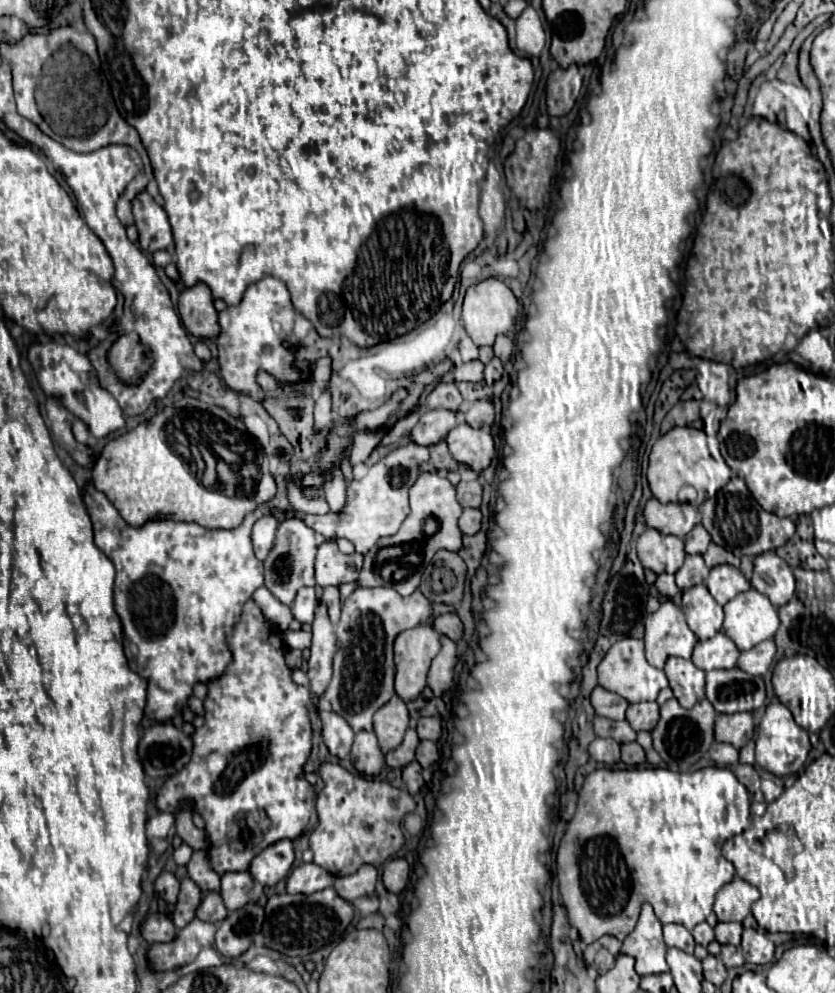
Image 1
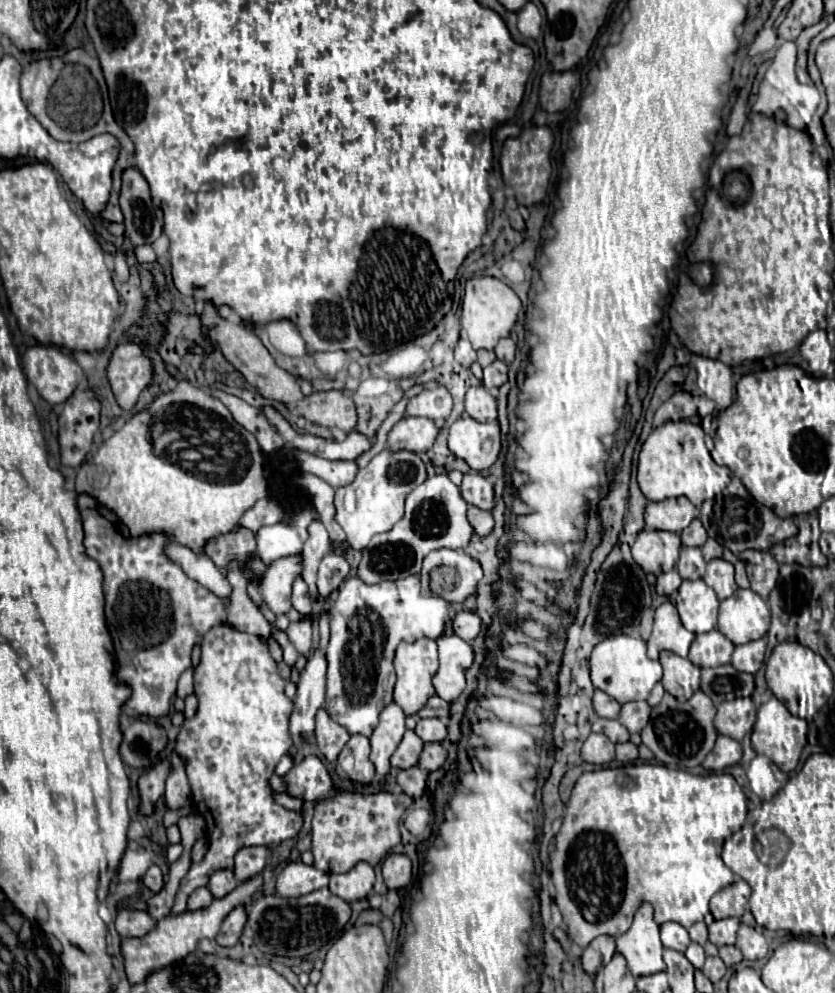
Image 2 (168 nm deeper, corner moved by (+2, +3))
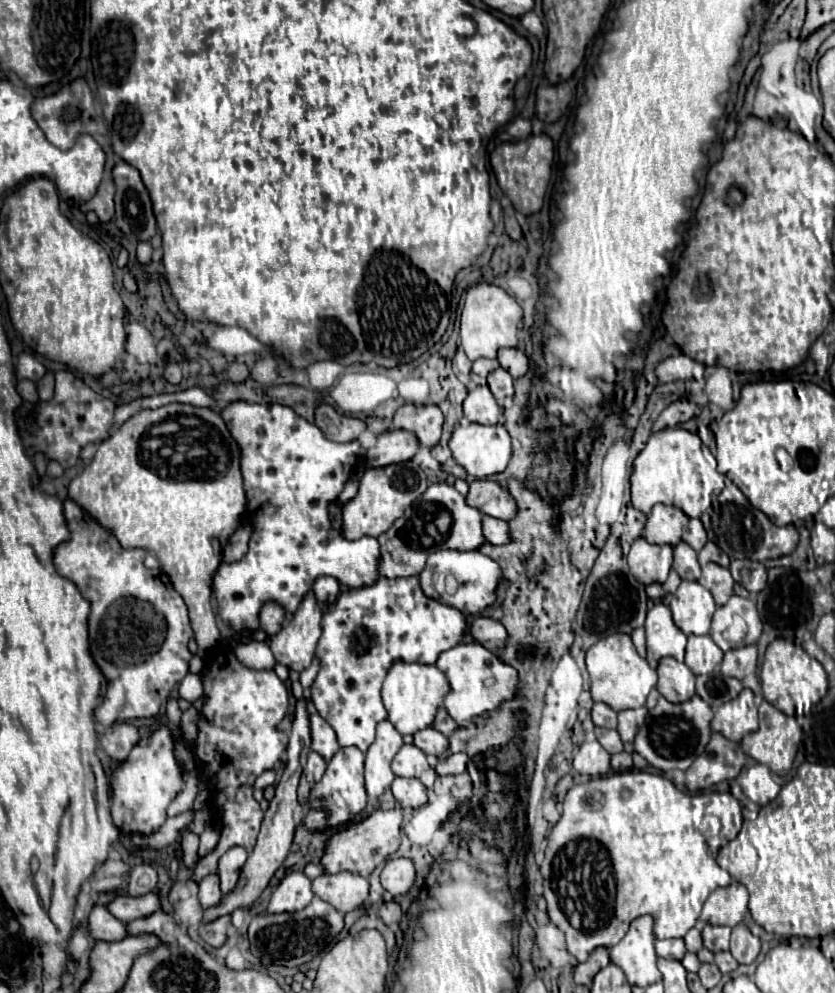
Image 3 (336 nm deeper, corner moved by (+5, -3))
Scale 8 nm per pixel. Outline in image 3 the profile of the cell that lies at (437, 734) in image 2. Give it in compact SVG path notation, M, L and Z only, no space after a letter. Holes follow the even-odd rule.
M425 728L415 734L415 746L421 748L431 758L441 758L449 748L449 740L441 732L433 728Z

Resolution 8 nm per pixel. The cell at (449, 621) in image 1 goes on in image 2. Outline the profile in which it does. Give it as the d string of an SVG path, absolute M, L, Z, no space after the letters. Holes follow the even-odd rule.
M462 610L458 612L454 618L452 618L452 630L456 636L460 636L462 640L466 642L472 642L478 632L480 632L480 616L474 614L474 612L468 612L468 610Z

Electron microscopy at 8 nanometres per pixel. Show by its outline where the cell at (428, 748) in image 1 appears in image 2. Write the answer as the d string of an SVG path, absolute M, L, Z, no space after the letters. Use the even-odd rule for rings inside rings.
M438 742L426 744L426 746L422 748L422 752L420 752L420 762L418 762L418 766L420 766L422 770L428 770L428 772L438 770L438 768L444 764L446 756L448 756L446 750L444 750Z

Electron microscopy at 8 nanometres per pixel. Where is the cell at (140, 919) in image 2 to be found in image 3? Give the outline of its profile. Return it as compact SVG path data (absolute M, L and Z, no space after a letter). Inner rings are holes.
M93 906L87 928L89 928L91 938L95 938L95 940L115 942L115 940L123 940L129 936L125 930L125 924L121 920L117 920L115 916L111 916L103 906Z

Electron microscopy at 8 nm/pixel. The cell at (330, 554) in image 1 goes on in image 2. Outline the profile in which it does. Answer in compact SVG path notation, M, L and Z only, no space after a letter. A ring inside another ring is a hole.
M328 552L318 568L318 592L320 596L328 596L332 594L350 574L350 564L342 554L336 552Z

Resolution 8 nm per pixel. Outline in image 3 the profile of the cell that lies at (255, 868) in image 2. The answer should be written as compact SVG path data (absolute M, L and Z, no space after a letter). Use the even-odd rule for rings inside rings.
M231 848L229 852L225 852L225 856L221 856L219 860L219 878L221 878L221 892L227 894L235 888L237 878L239 878L239 870L245 864L245 848Z

